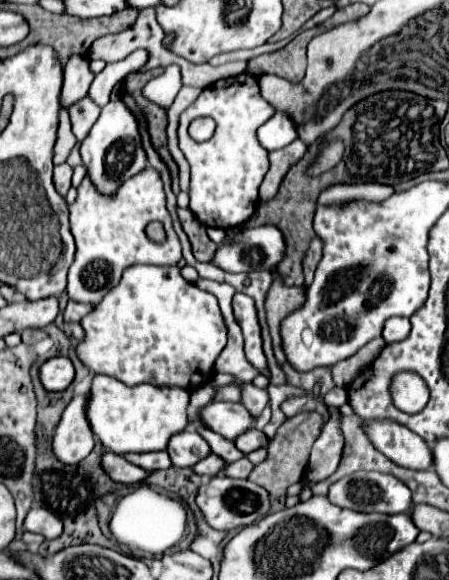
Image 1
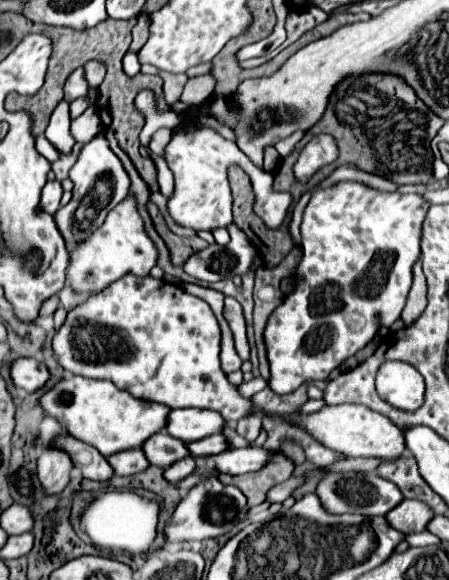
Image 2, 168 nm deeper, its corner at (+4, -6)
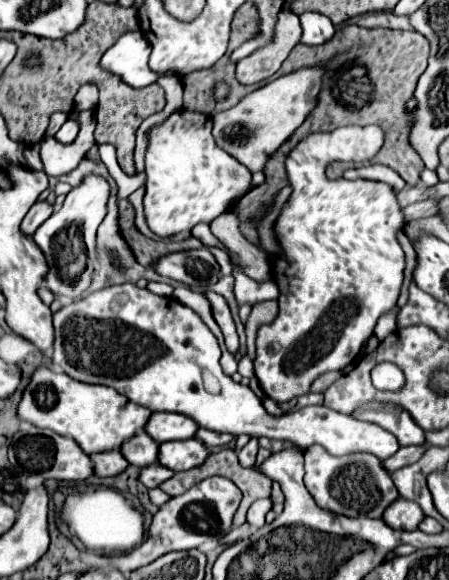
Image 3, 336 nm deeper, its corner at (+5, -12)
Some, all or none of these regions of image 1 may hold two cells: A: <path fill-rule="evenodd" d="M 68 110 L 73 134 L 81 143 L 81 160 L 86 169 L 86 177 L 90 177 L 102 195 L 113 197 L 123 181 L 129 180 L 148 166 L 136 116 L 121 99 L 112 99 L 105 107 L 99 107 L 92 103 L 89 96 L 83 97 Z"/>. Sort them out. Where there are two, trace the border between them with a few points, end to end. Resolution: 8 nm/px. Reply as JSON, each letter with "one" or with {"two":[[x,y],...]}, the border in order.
{"A":{"two":[[102,107],[98,117],[81,142]]}}

